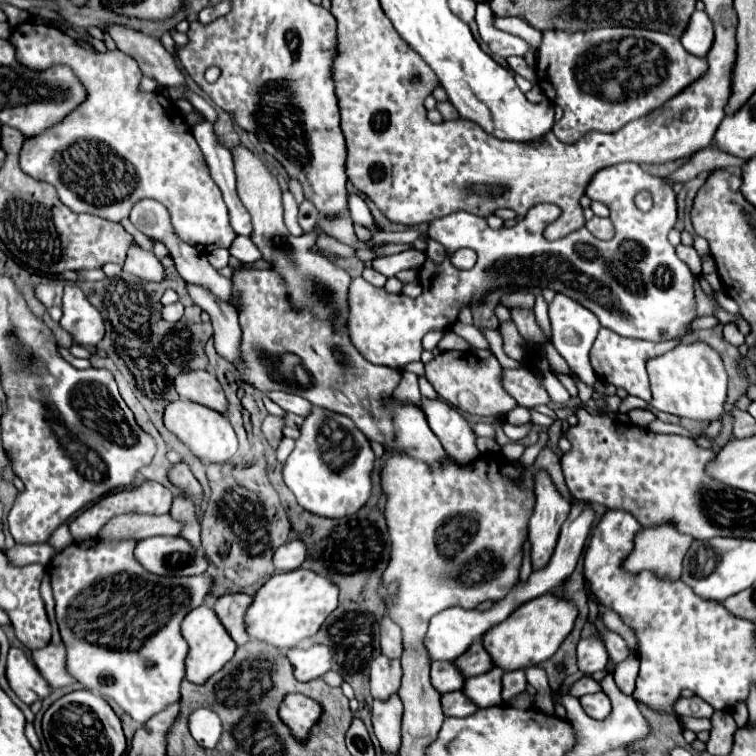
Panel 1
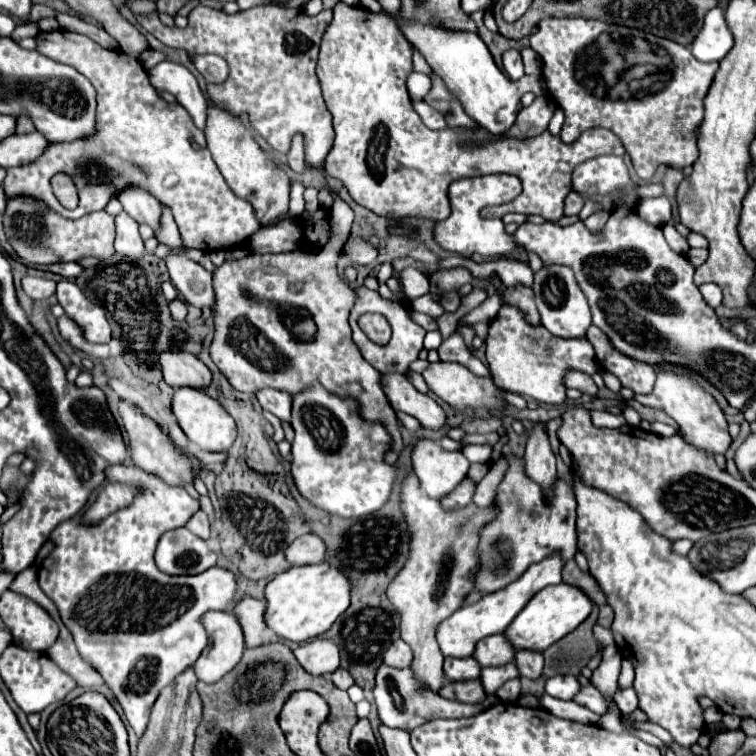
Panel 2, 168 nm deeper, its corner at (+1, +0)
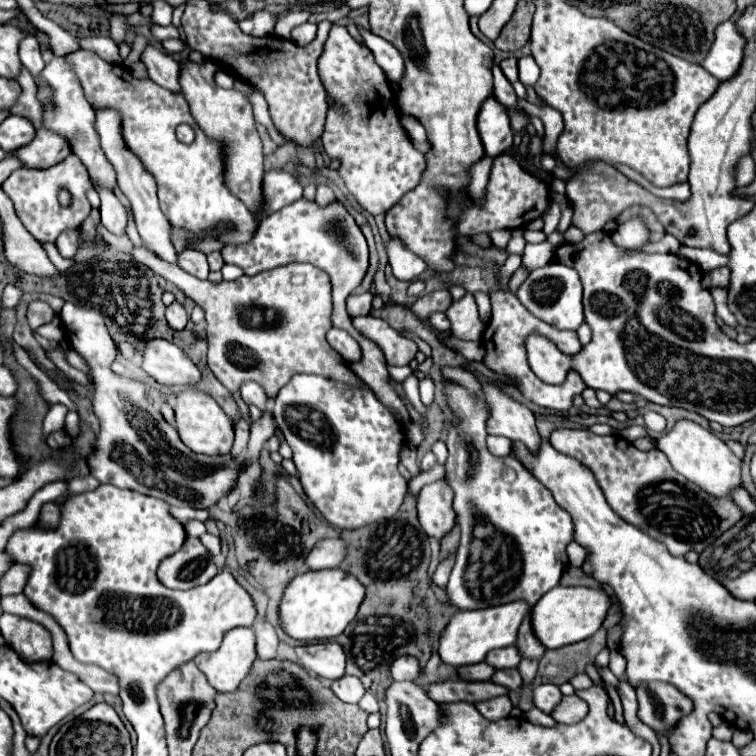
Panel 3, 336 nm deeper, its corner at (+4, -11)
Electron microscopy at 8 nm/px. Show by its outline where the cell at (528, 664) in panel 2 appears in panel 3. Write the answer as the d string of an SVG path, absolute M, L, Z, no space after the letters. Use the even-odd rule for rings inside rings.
M531 612L525 616L521 628L519 628L519 638L517 638L517 648L523 656L529 658L541 658L545 654L545 646L541 640L535 636L533 626L531 626Z

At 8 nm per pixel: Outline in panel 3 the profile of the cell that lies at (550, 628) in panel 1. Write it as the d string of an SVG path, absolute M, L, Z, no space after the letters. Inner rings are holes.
M557 586L553 588L553 592L547 592L535 606L533 606L533 628L537 632L537 638L545 644L545 648L555 648L555 642L565 642L565 644L559 644L557 648L561 646L567 646L567 644L575 644L575 642L581 642L589 636L593 636L593 632L597 632L603 624L603 620L607 618L607 610L609 610L611 602L609 602L609 596L599 590L599 588L587 588L587 586Z

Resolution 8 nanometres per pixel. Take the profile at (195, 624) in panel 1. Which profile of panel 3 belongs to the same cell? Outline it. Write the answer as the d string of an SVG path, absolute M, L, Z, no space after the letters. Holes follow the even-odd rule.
M233 628L225 634L219 650L205 652L193 660L213 688L219 692L235 692L257 660L255 634L251 628Z

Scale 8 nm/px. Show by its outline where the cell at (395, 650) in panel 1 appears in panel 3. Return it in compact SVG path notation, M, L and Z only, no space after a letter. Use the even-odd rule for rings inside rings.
M401 656L401 658L397 658L397 660L393 662L391 674L393 674L393 680L397 680L397 682L415 680L415 678L421 674L419 660L417 660L415 656Z

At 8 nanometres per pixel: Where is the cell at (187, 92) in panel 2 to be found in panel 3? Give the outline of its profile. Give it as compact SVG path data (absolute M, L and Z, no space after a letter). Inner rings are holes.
M147 44L147 48L141 54L141 62L149 70L149 78L163 86L169 88L171 92L181 92L179 88L179 64L173 60L171 54L165 54L165 50L155 48L153 44Z

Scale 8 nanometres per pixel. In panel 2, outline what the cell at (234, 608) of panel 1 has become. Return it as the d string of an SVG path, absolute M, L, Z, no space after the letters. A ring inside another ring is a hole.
M246 597L246 599L242 599L242 601L238 601L234 605L232 613L236 615L236 619L238 619L240 627L242 627L246 647L262 645L260 635L266 629L266 625L264 625L264 601Z

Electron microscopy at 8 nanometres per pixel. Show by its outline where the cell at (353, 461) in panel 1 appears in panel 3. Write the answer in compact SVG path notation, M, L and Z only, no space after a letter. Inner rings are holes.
M297 374L275 396L273 418L293 450L305 494L327 522L353 530L399 510L407 494L407 480L397 470L405 428L369 388Z

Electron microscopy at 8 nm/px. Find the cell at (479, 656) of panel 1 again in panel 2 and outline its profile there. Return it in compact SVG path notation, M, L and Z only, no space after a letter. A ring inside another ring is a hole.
M492 635L476 643L472 657L480 667L502 667L514 659L514 649L508 645L504 635Z

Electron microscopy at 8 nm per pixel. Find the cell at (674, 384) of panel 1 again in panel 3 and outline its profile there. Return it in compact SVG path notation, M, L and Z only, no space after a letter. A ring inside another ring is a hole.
M681 420L675 424L671 432L657 440L657 448L665 452L671 466L685 476L689 482L697 484L701 490L711 494L713 498L729 498L735 488L741 486L741 460L727 448L723 440L719 440L709 428L701 428L695 422Z

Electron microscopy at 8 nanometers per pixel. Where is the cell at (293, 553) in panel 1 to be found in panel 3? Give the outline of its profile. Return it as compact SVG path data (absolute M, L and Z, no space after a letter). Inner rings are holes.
M329 538L315 544L313 552L307 556L307 564L311 570L337 568L347 556L347 546L341 538Z

